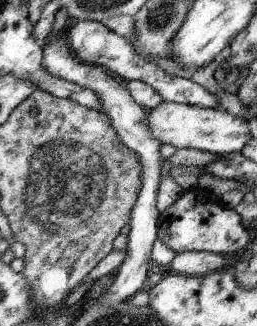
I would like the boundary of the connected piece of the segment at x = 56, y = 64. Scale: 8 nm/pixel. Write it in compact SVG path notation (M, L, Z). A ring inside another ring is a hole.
M56 36L44 46L42 46L42 68L50 74L50 76L56 76L60 80L68 80L76 86L82 86L84 90L92 90L96 96L98 96L98 102L102 104L102 110L108 118L110 118L110 124L112 128L116 130L116 134L120 136L122 144L130 150L134 150L138 154L138 162L142 166L142 186L140 186L140 192L138 192L138 198L136 198L136 204L130 212L130 232L128 232L128 248L126 248L126 258L124 262L118 266L116 270L116 278L110 286L110 290L98 298L100 304L104 306L114 306L114 304L120 304L120 302L126 302L126 300L132 300L132 296L136 292L140 292L144 280L148 278L150 274L150 266L154 264L152 258L150 258L150 248L152 248L152 242L158 238L158 226L160 226L160 212L156 208L156 196L158 196L158 188L160 188L160 168L162 168L162 158L158 154L158 148L160 148L160 142L156 138L152 138L150 134L150 128L148 128L148 122L146 122L146 110L140 108L132 96L128 94L128 90L118 84L112 76L108 76L100 66L90 66L90 64L84 64L80 62L68 48L68 42L64 40L56 40Z

